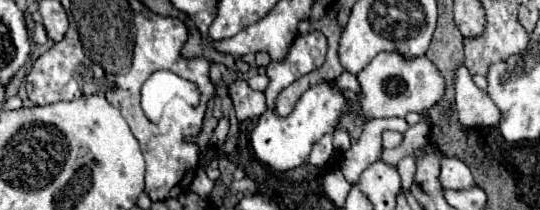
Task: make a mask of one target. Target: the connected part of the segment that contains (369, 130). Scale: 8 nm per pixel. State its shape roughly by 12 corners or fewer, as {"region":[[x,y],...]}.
{"region":[[404,118],[366,122],[344,152],[340,170],[350,184],[380,160],[382,132],[406,132]]}

